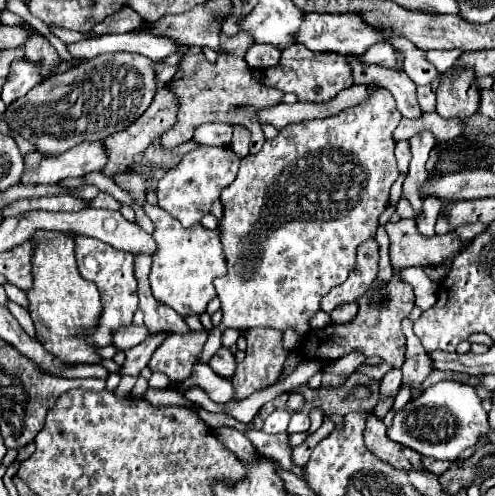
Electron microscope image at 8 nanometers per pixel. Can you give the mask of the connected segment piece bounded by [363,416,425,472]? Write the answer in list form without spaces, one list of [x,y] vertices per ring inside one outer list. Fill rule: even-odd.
[[[369,416],[367,420],[367,426],[365,426],[365,432],[363,432],[363,438],[365,438],[365,446],[381,460],[389,462],[391,466],[399,468],[399,470],[425,470],[423,464],[421,464],[421,456],[417,456],[417,452],[413,452],[411,448],[405,448],[393,440],[389,440],[385,436],[385,430],[383,430],[383,422],[375,416]]]

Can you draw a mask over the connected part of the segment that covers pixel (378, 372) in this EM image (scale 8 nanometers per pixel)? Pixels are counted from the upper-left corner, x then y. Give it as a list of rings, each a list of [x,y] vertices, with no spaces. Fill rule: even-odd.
[[[383,362],[382,364],[376,366],[366,366],[365,364],[361,364],[357,369],[357,372],[368,375],[369,377],[375,380],[381,380],[384,375],[392,369],[392,366]]]

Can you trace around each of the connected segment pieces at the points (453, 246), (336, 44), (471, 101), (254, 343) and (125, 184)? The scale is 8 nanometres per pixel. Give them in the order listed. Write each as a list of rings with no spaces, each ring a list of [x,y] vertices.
[[[399,220],[397,224],[387,222],[385,230],[391,238],[389,254],[395,270],[409,266],[441,264],[445,258],[453,258],[463,250],[463,242],[455,232],[423,238],[417,232],[415,220]]]
[[[307,14],[297,30],[297,42],[311,52],[337,52],[345,56],[359,56],[369,46],[383,42],[381,32],[367,26],[359,14]]]
[[[471,68],[463,72],[445,74],[437,88],[437,114],[443,118],[467,118],[479,108],[479,84],[477,74]]]
[[[249,328],[249,330],[241,330],[241,334],[247,340],[247,352],[245,352],[245,360],[237,364],[237,370],[231,378],[235,386],[235,400],[243,400],[261,388],[275,384],[283,374],[283,366],[289,356],[289,352],[283,348],[283,332],[277,332],[275,328]]]
[[[127,170],[123,174],[113,176],[113,180],[115,180],[117,186],[121,186],[123,190],[127,190],[137,204],[143,206],[143,200],[145,200],[145,180],[137,172]]]

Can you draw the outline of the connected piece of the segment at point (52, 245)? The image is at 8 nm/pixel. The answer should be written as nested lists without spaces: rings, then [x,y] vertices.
[[[37,232],[37,248],[33,256],[33,290],[27,292],[29,296],[29,314],[35,322],[37,340],[49,350],[53,356],[77,364],[99,364],[99,356],[95,348],[91,348],[83,334],[85,328],[97,324],[97,314],[101,314],[101,300],[99,290],[93,282],[87,282],[79,276],[77,262],[75,262],[75,242],[73,234],[61,232]]]

